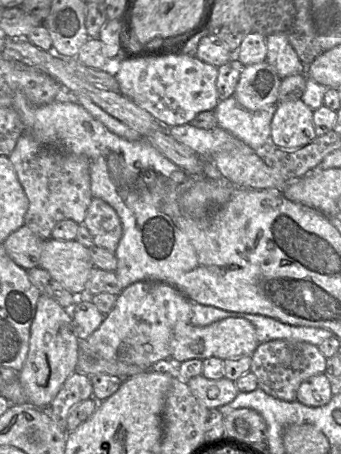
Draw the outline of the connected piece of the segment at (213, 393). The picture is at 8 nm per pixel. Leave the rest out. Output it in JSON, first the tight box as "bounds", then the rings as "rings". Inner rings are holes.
{"bounds":[187,374,239,410],"rings":[[[201,374],[191,378],[187,385],[192,394],[209,410],[229,404],[239,393],[235,382],[226,377],[211,380]]]}

